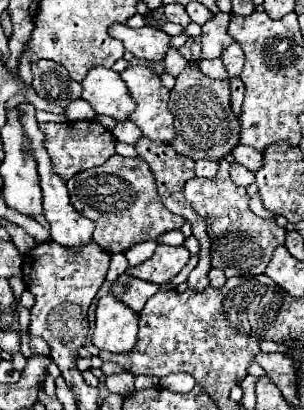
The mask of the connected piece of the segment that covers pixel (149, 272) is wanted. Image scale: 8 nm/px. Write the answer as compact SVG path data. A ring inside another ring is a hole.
M157 246L155 254L139 266L129 266L127 272L135 278L149 280L153 284L165 284L177 276L189 262L191 254L185 246Z

